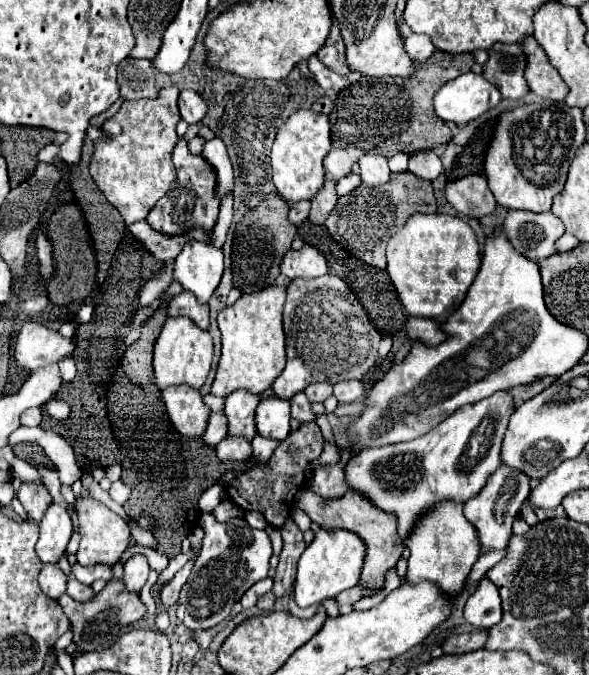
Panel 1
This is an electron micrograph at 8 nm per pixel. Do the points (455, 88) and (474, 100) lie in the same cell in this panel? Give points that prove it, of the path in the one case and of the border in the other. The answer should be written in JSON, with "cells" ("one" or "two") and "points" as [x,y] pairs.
{"cells":"one","points":[[462,96]]}

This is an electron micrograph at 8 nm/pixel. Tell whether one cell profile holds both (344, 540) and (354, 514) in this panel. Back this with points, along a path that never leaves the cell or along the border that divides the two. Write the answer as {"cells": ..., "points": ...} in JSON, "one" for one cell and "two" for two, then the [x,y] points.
{"cells":"two","points":[[321,528],[328,531],[345,529],[350,531],[350,533],[360,536],[365,545],[365,555],[359,585]]}

